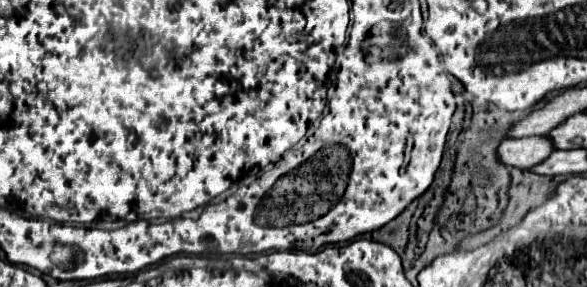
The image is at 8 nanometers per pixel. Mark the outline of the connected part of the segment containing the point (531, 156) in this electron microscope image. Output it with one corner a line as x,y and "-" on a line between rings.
523,137
523,139
503,139
497,147
497,159
507,167
531,169
549,157
553,145
545,137

